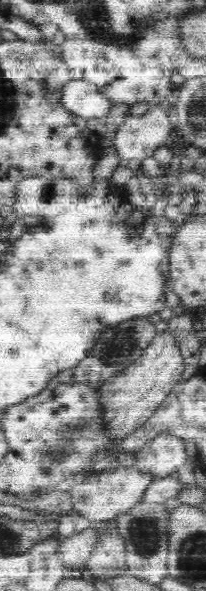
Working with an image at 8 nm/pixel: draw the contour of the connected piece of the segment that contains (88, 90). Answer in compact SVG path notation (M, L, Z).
M73 79L71 82L66 84L65 89L63 90L62 103L66 109L70 110L76 115L82 116L82 118L88 120L95 117L96 119L103 119L106 114L110 111L110 108L113 106L108 96L104 92L100 92L98 87L86 80Z

